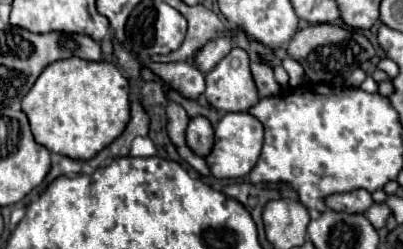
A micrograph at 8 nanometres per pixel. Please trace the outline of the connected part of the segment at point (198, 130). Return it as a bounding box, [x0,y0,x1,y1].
[187,115,213,157]

